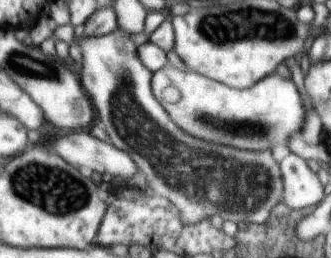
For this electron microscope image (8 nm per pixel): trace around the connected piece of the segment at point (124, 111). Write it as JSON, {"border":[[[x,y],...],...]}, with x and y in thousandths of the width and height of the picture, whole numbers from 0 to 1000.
{"border":[[[211,89],[190,101],[166,97],[157,109],[157,140],[166,155],[202,167],[205,178],[224,171],[239,178],[251,217],[248,322],[284,411],[293,461],[305,473],[305,492],[356,578],[405,609],[417,655],[438,678],[465,752],[514,771],[544,810],[550,864],[574,880],[647,833],[665,833],[677,853],[707,857],[713,868],[755,860],[801,872],[816,864],[822,810],[834,810],[840,787],[858,787],[861,764],[861,694],[849,671],[849,628],[834,624],[819,585],[647,570],[562,516],[550,492],[538,492],[526,477],[523,450],[502,430],[498,411],[465,368],[456,326],[462,275],[429,244],[417,213],[417,178],[369,112],[356,109],[344,128],[326,128],[308,143],[266,143],[251,132],[245,101],[233,105]]]}

